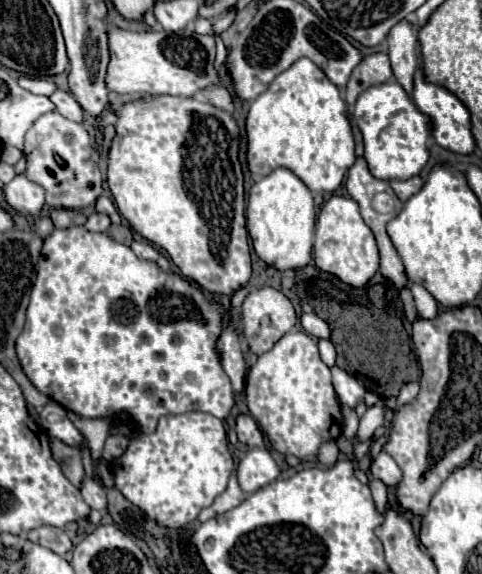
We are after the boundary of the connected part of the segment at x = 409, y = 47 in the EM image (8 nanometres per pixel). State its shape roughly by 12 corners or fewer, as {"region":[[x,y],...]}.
{"region":[[407,21],[387,35],[393,77],[411,97],[419,41]]}

